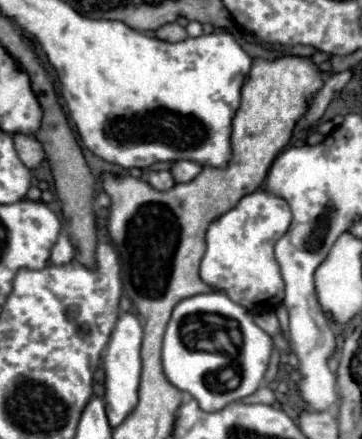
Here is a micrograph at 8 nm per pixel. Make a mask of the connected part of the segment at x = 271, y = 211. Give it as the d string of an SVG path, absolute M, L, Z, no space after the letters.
M257 189L239 199L239 203L219 215L205 233L205 255L201 259L201 279L217 291L223 291L231 301L243 305L251 313L275 311L285 297L279 263L273 255L275 241L285 235L291 225L291 209L283 197Z

